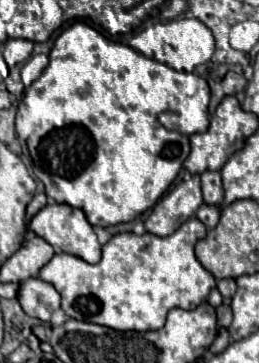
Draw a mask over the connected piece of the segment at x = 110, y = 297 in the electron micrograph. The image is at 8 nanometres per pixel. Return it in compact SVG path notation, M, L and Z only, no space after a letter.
M189 218L183 222L173 234L169 236L155 236L155 234L133 234L133 232L119 232L111 236L107 244L103 244L103 256L97 264L89 264L77 256L71 254L55 254L43 268L39 278L47 284L51 284L61 294L61 308L69 318L83 320L83 322L95 322L101 326L109 326L115 330L159 330L165 324L165 316L171 308L183 308L193 310L197 308L209 292L215 288L215 278L201 266L201 262L195 258L193 248L197 240L205 236L205 226L199 218Z

